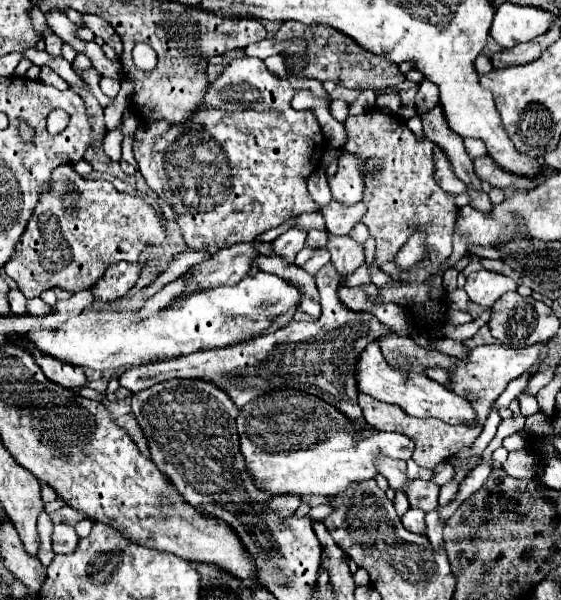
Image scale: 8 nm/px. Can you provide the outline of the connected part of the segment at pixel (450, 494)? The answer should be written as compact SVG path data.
M456 468L456 478L454 478L452 482L448 482L448 484L444 484L444 486L440 488L440 506L448 506L448 504L456 498L458 484L462 482L464 476L466 476L466 474L464 474L464 468Z

